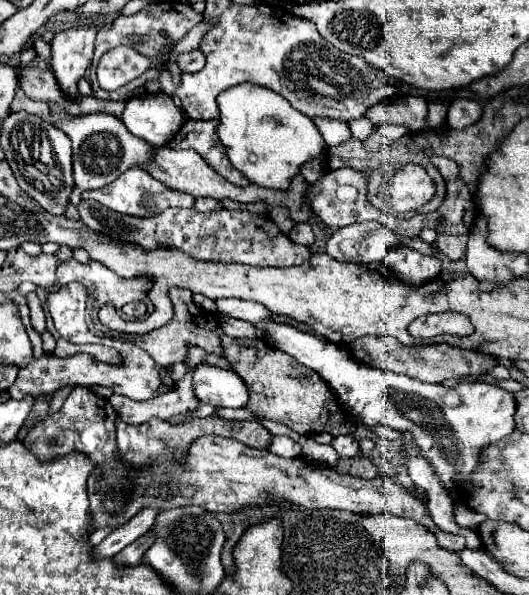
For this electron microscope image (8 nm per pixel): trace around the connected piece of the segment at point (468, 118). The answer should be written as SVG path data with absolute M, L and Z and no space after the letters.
M454 99L448 109L448 125L452 129L466 129L482 117L482 105L474 99Z

